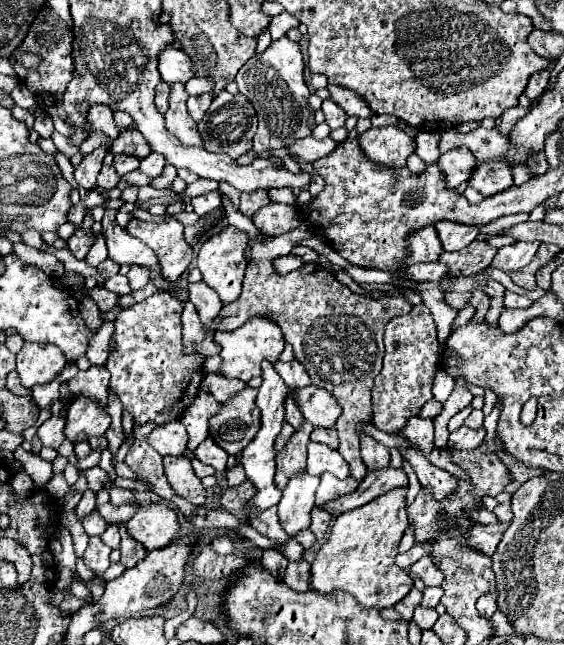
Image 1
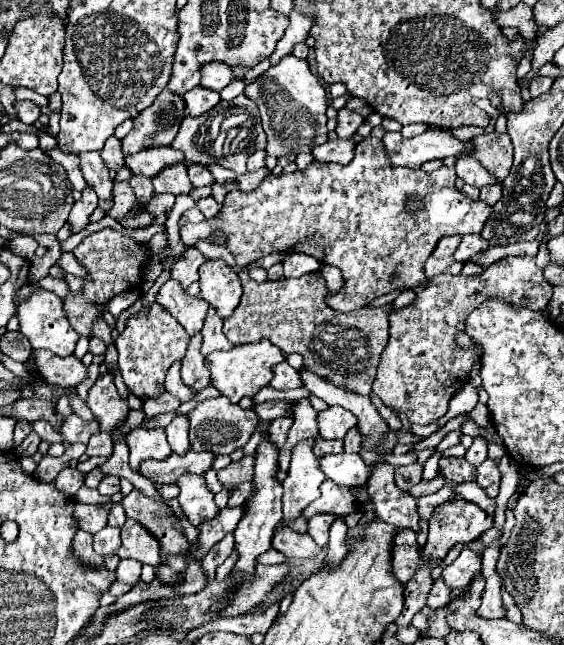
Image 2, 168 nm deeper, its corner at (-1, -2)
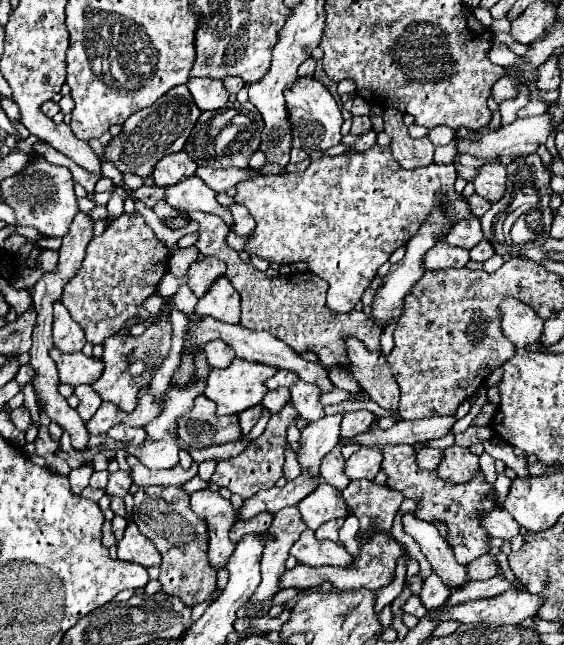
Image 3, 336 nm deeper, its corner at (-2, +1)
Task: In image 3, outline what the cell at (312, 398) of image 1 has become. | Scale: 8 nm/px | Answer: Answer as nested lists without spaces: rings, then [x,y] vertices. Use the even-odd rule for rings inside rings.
[[[369,410],[347,412],[345,420],[341,422],[341,438],[353,438],[361,432],[367,432],[373,422],[375,422],[375,414]]]

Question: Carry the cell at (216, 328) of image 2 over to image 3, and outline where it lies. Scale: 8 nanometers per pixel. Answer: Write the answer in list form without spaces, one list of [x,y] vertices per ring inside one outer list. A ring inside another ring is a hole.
[[[213,340],[205,344],[205,356],[211,368],[227,368],[233,362],[235,352],[233,348],[229,348],[229,344],[221,340]]]

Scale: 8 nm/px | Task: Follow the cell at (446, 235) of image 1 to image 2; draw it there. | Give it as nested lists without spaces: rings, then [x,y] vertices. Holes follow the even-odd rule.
[[[462,235],[462,241],[456,249],[456,255],[454,259],[460,261],[460,263],[466,263],[466,259],[478,255],[480,251],[484,251],[488,247],[488,241],[482,239],[480,235]]]

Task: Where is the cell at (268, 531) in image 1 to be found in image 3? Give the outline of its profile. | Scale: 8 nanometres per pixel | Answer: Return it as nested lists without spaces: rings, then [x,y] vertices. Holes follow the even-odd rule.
[[[309,528],[291,546],[291,554],[301,564],[309,564],[309,566],[329,564],[329,566],[347,568],[349,564],[353,564],[353,556],[343,546],[339,546],[337,542],[331,542],[331,540],[317,540],[315,532]]]

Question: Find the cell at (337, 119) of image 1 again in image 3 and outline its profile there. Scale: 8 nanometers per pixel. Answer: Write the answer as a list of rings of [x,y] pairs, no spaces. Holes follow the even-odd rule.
[[[355,116],[353,118],[351,134],[363,134],[363,132],[369,132],[369,130],[371,130],[371,120],[367,116]]]

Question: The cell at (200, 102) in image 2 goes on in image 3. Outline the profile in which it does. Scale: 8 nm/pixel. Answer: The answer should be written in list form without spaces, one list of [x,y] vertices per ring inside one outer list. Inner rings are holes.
[[[191,78],[187,82],[187,88],[191,90],[195,104],[201,110],[221,110],[229,102],[229,94],[221,80],[213,78]]]

